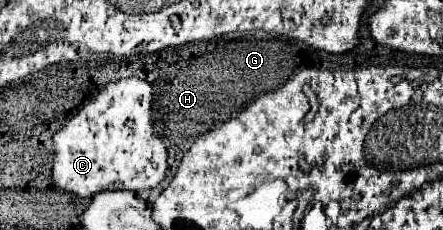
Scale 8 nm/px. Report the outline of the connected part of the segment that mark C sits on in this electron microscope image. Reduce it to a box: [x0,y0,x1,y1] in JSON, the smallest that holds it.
[53,76,167,198]

